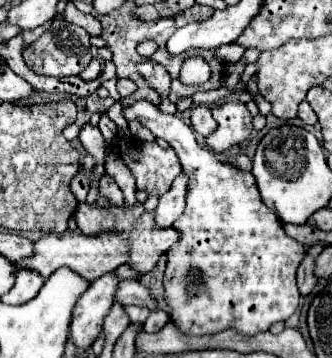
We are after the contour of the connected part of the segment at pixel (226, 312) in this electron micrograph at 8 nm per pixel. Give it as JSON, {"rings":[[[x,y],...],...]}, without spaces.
{"rings":[[[138,100],[122,108],[122,114],[128,122],[136,120],[146,126],[156,138],[164,138],[178,154],[182,170],[188,176],[186,192],[186,210],[174,222],[178,230],[178,242],[166,252],[168,264],[164,274],[166,304],[170,308],[170,318],[178,330],[198,336],[198,334],[216,334],[222,330],[236,330],[238,334],[254,336],[268,330],[276,322],[288,320],[300,302],[300,292],[296,286],[296,268],[304,258],[304,246],[290,238],[282,230],[282,222],[266,204],[262,204],[256,180],[250,172],[240,172],[228,164],[222,164],[214,152],[200,146],[192,128],[184,124],[180,116],[164,114],[156,104],[148,100]]]}

